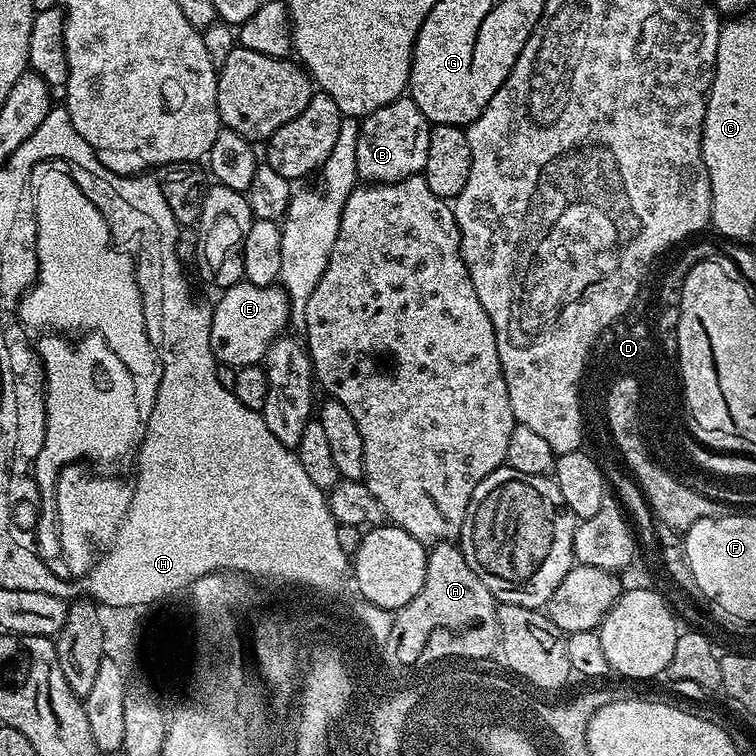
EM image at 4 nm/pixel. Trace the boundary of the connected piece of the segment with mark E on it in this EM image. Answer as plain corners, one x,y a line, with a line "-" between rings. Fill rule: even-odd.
241,282
223,289
220,301
210,312
212,325
210,346
217,364
229,364
238,369
260,364
270,346
289,327
288,296
279,286
254,286

